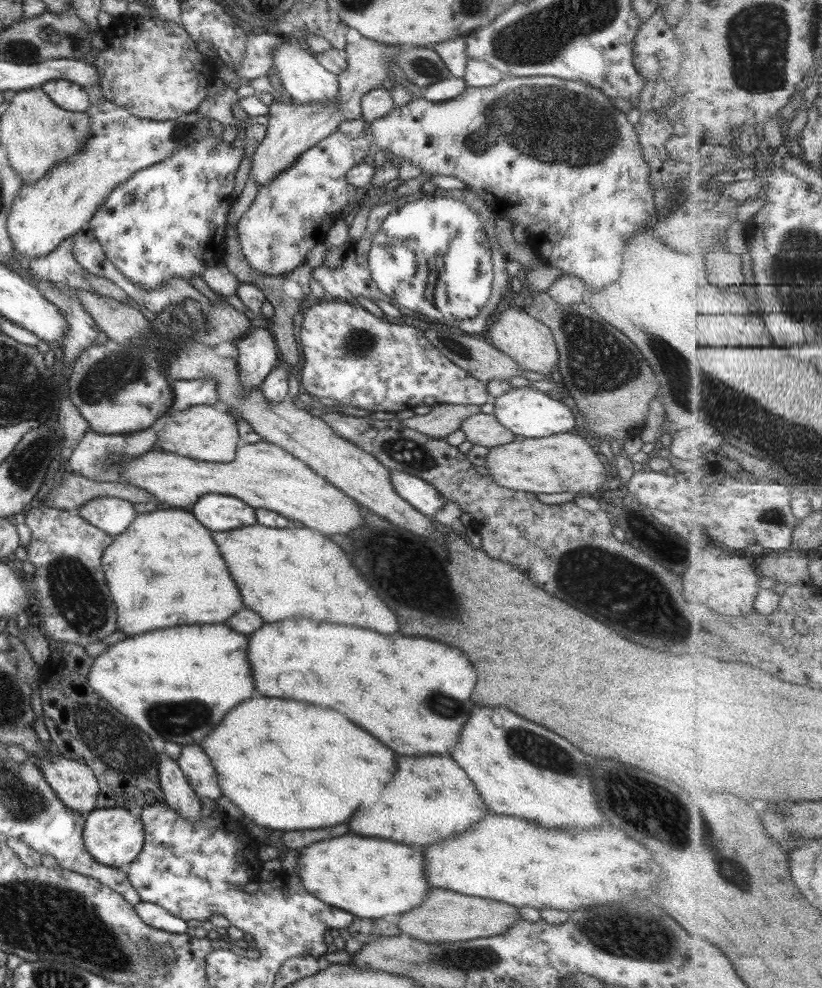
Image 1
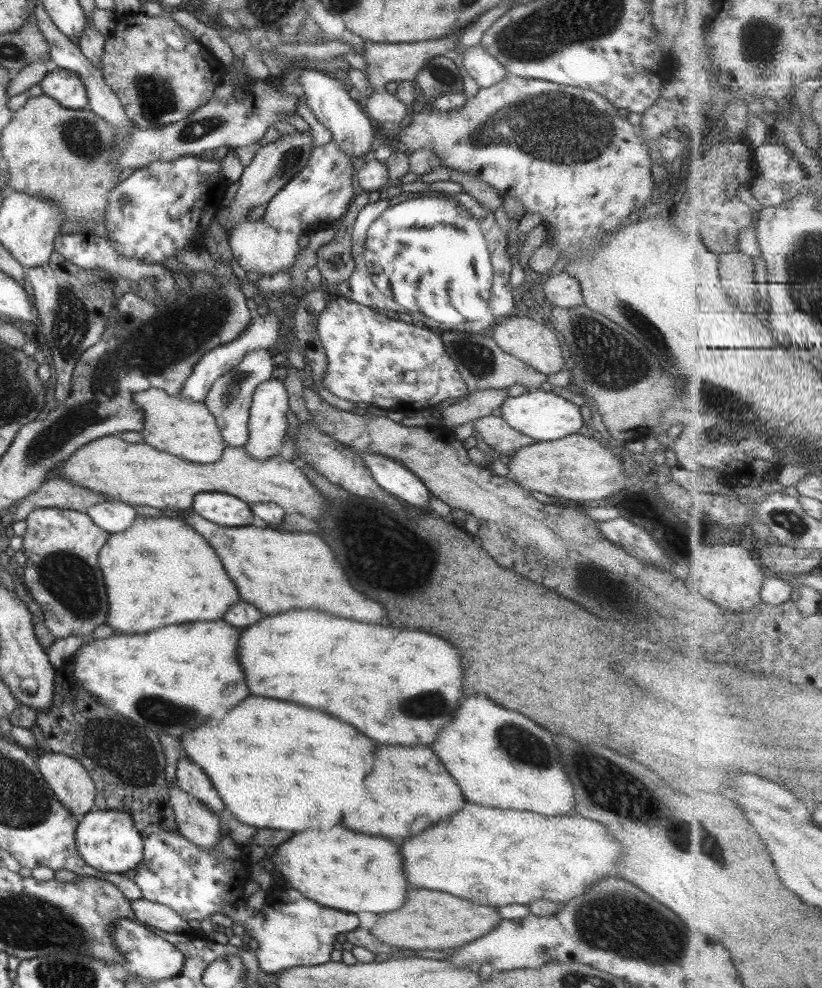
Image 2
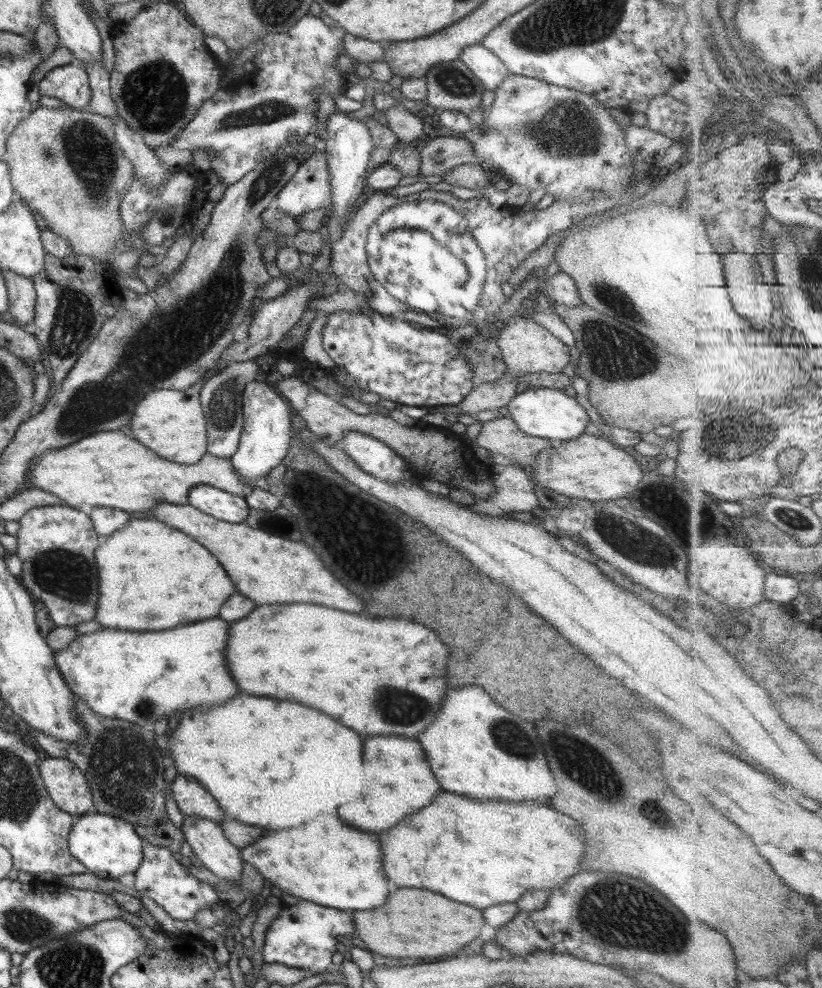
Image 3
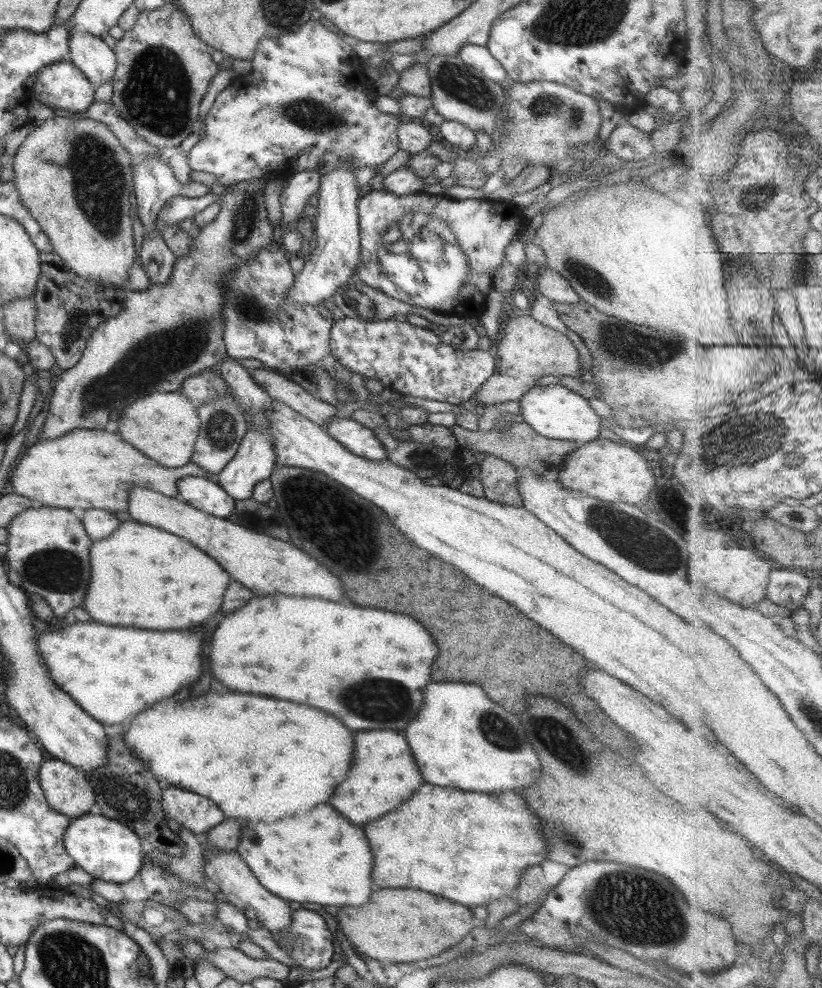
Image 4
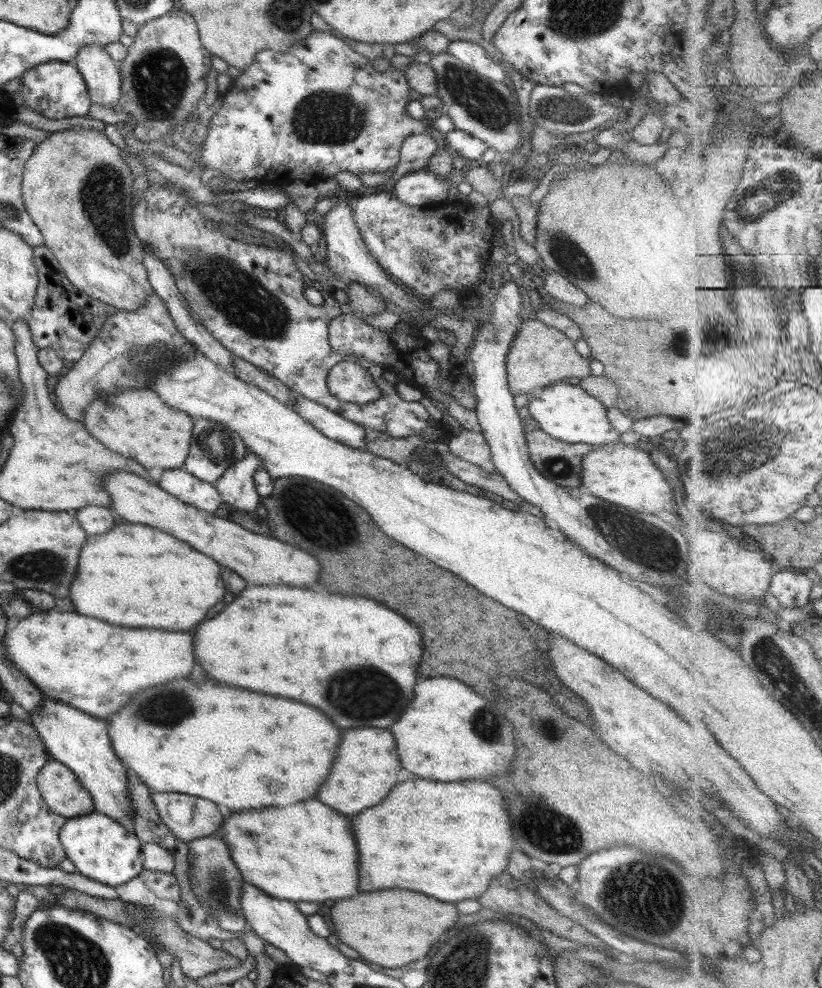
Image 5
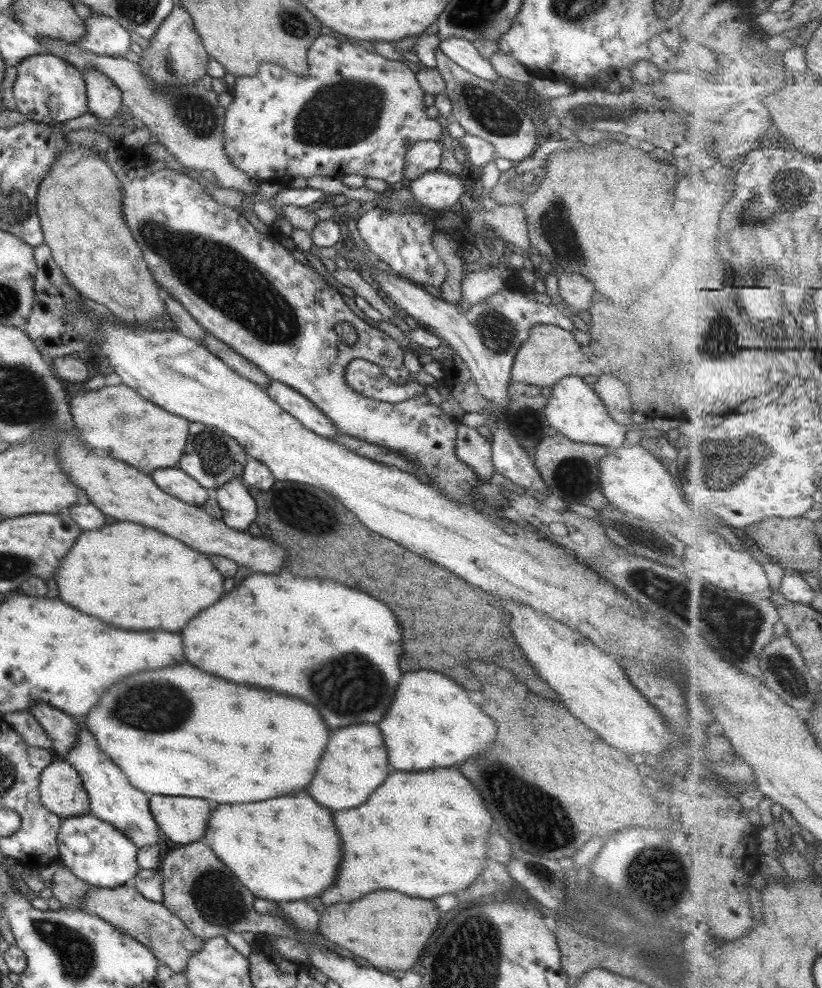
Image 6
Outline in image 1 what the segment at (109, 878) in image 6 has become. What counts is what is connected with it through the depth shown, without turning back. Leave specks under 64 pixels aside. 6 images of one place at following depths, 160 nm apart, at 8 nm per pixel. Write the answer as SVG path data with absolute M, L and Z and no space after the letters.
M123 808L93 810L88 812L84 820L82 839L85 850L94 861L111 868L124 869L140 853L144 841L144 830L140 817L134 817Z

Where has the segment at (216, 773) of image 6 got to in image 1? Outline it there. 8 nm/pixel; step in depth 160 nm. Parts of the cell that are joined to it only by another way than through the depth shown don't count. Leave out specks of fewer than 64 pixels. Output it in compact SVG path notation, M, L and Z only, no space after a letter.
M263 696L251 698L243 704L237 704L233 710L229 710L225 714L225 718L217 724L217 728L209 736L205 736L205 740L199 746L209 756L210 764L213 764L213 768L217 772L217 782L219 782L221 794L225 798L229 798L247 818L255 820L257 826L269 828L269 830L315 830L315 828L325 828L325 826L335 826L335 824L347 822L353 812L357 812L359 808L369 808L371 804L375 804L375 800L379 800L381 788L385 788L383 784L387 784L387 780L389 780L389 776L393 776L393 768L395 768L395 754L387 746L377 742L373 736L369 736L367 732L363 732L361 728L351 724L345 716L341 716L341 712L335 712L329 708L319 708L319 706L305 704L305 702L277 700L277 698L263 698Z

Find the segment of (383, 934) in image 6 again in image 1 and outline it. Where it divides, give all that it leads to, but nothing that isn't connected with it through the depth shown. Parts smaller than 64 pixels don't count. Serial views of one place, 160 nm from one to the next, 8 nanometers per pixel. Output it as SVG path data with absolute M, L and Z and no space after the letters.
M435 888L425 896L421 906L413 908L411 912L401 914L397 926L403 934L409 934L417 940L457 942L457 940L473 940L473 938L479 939L501 934L520 919L521 916L514 906L489 899L481 900L481 898L461 896L457 892L447 892L447 890Z

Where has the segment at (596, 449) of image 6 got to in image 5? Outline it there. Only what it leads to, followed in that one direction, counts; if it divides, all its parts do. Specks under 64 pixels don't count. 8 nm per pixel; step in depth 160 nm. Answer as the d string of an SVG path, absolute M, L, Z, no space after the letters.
M524 430L528 457L532 465L553 484L561 488L581 489L580 460L594 447L589 444L567 444L549 438L542 430Z

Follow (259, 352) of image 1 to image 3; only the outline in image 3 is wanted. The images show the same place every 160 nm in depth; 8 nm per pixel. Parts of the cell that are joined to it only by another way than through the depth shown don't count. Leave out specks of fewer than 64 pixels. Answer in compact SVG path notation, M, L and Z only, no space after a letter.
M253 359L229 363L219 373L211 375L200 388L198 395L206 422L206 452L210 455L229 458L236 451L243 426L242 392L245 385L255 381L259 370L259 364Z

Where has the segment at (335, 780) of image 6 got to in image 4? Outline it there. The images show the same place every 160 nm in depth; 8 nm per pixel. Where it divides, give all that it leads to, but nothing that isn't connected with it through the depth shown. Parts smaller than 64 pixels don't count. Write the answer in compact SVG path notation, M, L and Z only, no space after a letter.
M357 732L351 774L335 790L327 804L333 806L351 824L367 824L393 810L397 804L406 802L422 783L417 764L413 764L410 748L399 732Z

